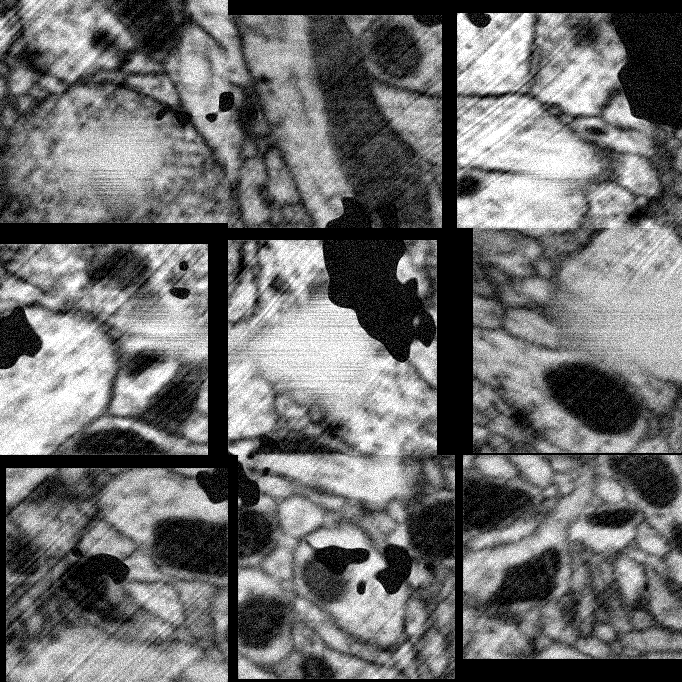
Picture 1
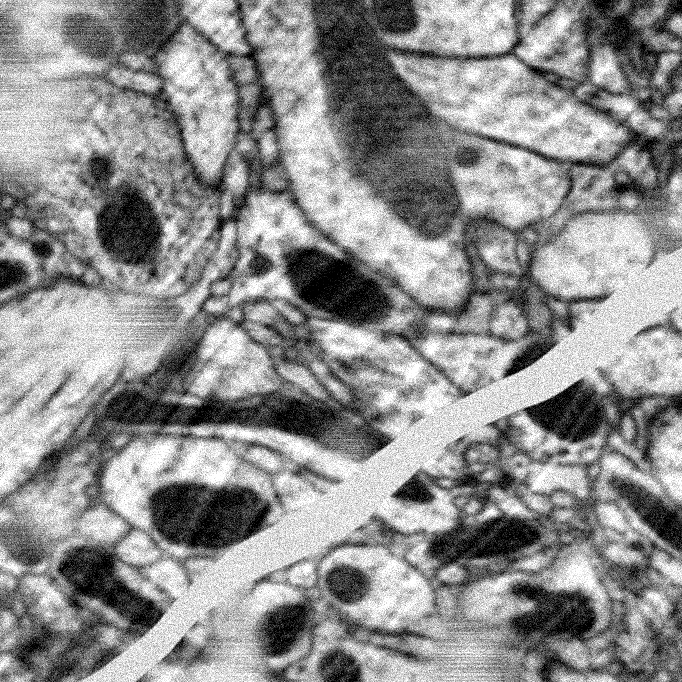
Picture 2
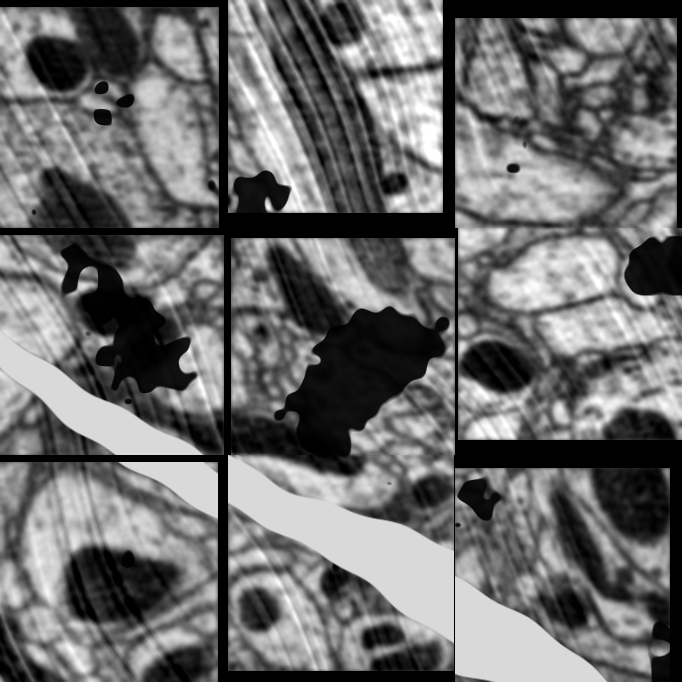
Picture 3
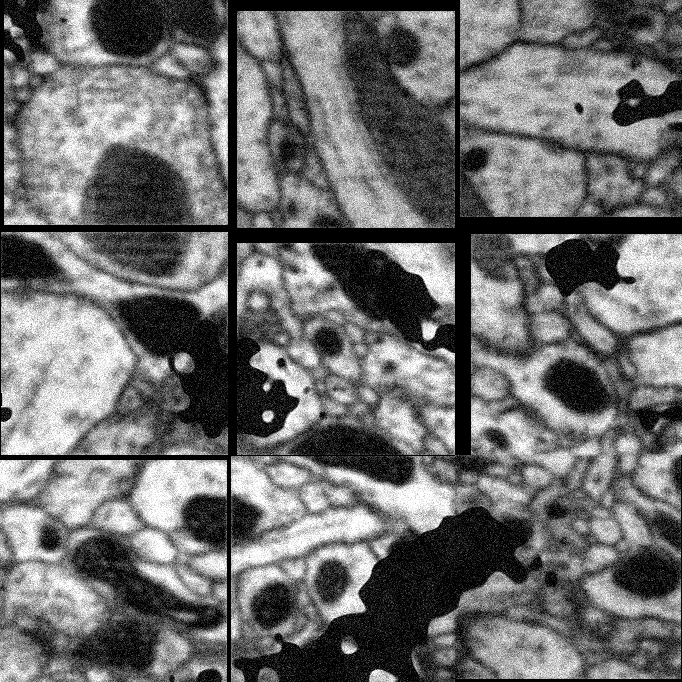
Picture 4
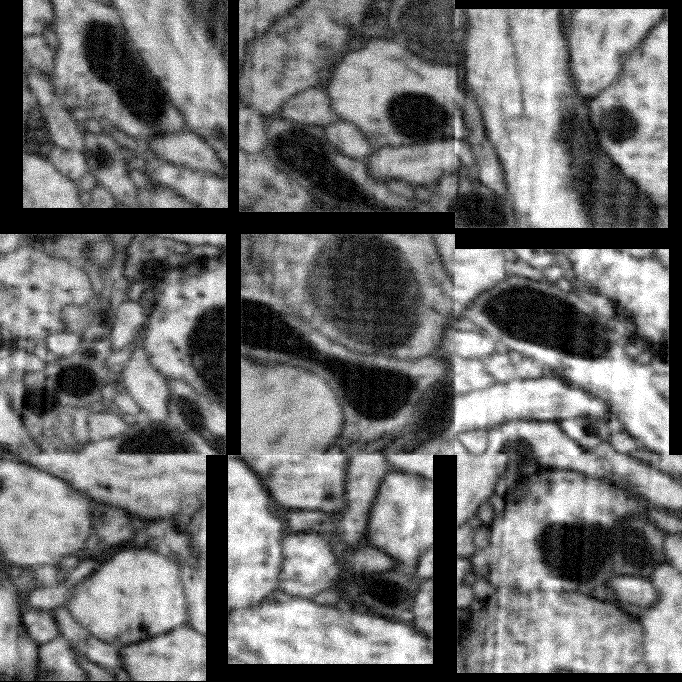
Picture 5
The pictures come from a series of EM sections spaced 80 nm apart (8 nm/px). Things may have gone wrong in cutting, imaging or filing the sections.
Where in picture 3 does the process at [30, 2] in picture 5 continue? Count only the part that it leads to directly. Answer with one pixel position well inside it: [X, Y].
[160, 106]

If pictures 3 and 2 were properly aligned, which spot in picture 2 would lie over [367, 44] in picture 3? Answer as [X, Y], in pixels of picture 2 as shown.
[418, 39]

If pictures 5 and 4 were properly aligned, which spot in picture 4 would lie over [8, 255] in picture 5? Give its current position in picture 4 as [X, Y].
[495, 400]

